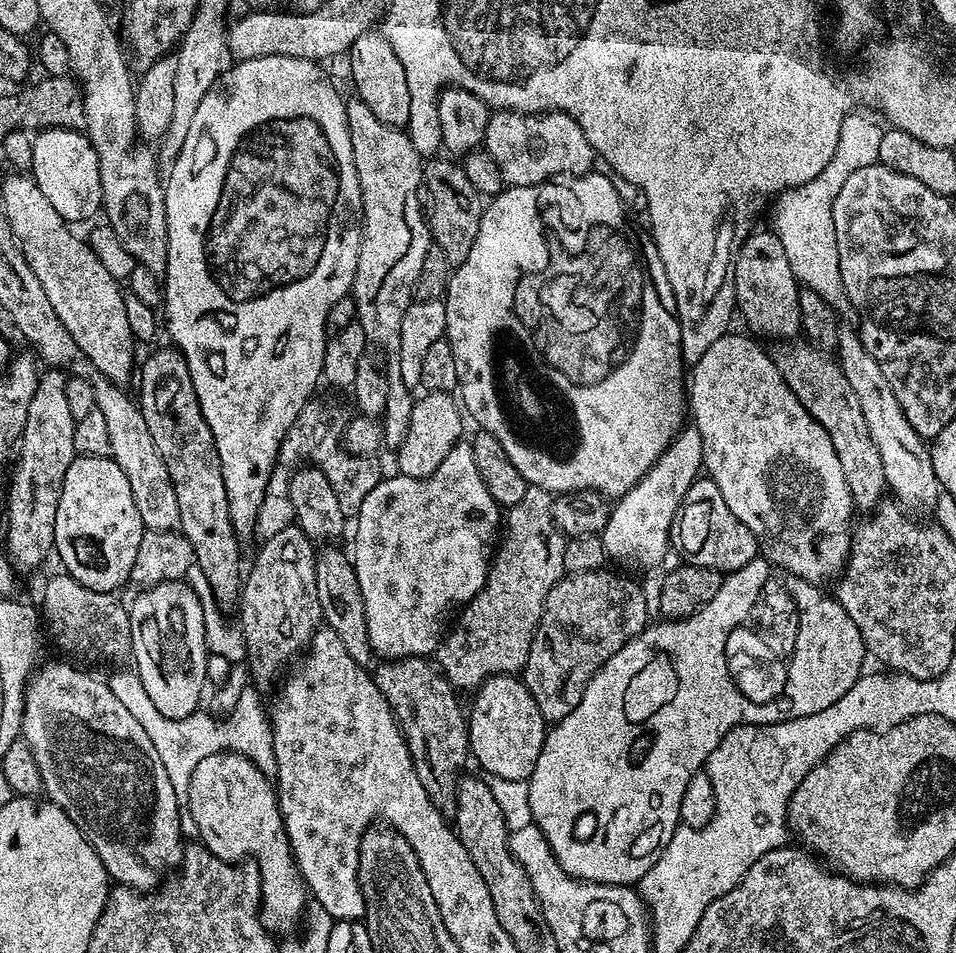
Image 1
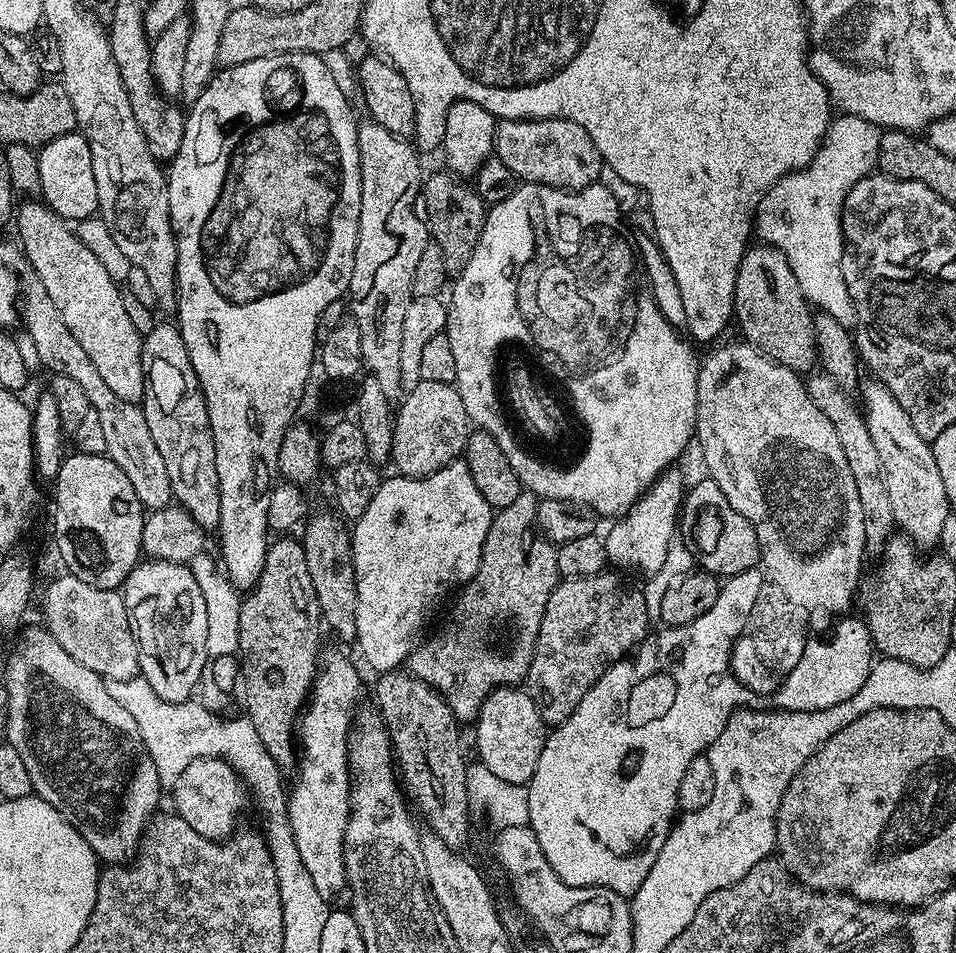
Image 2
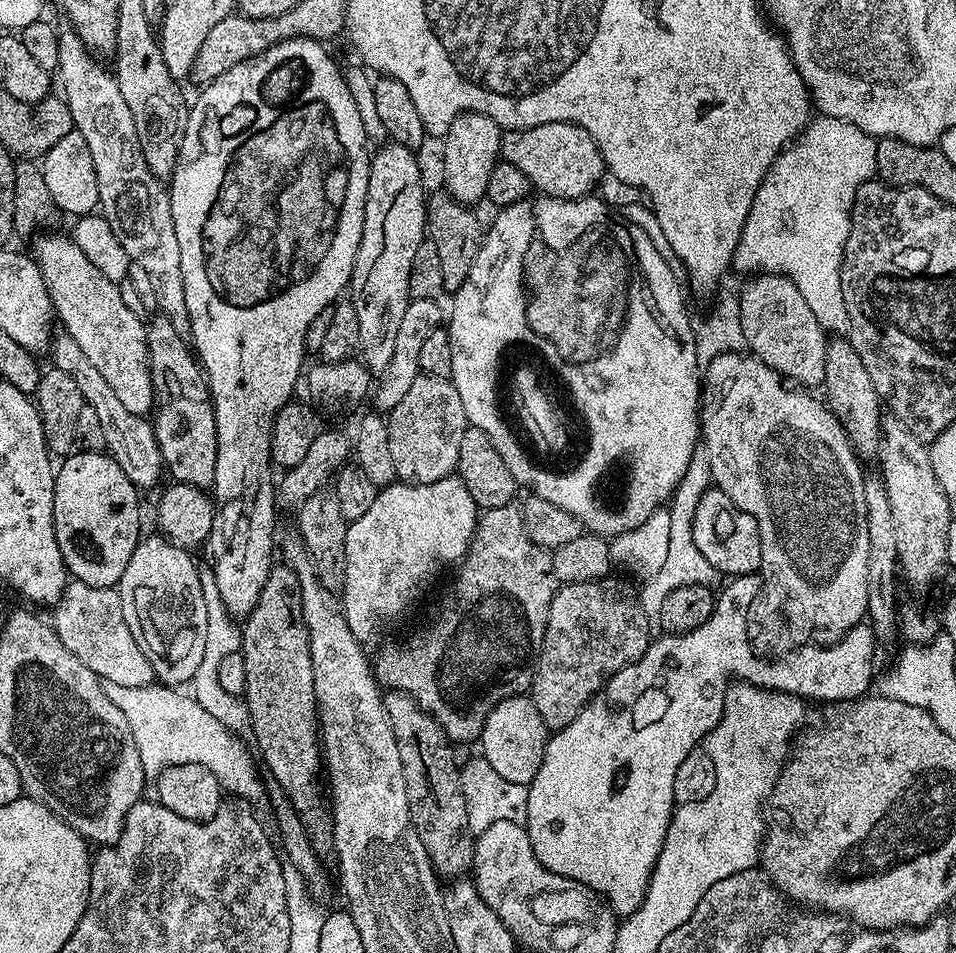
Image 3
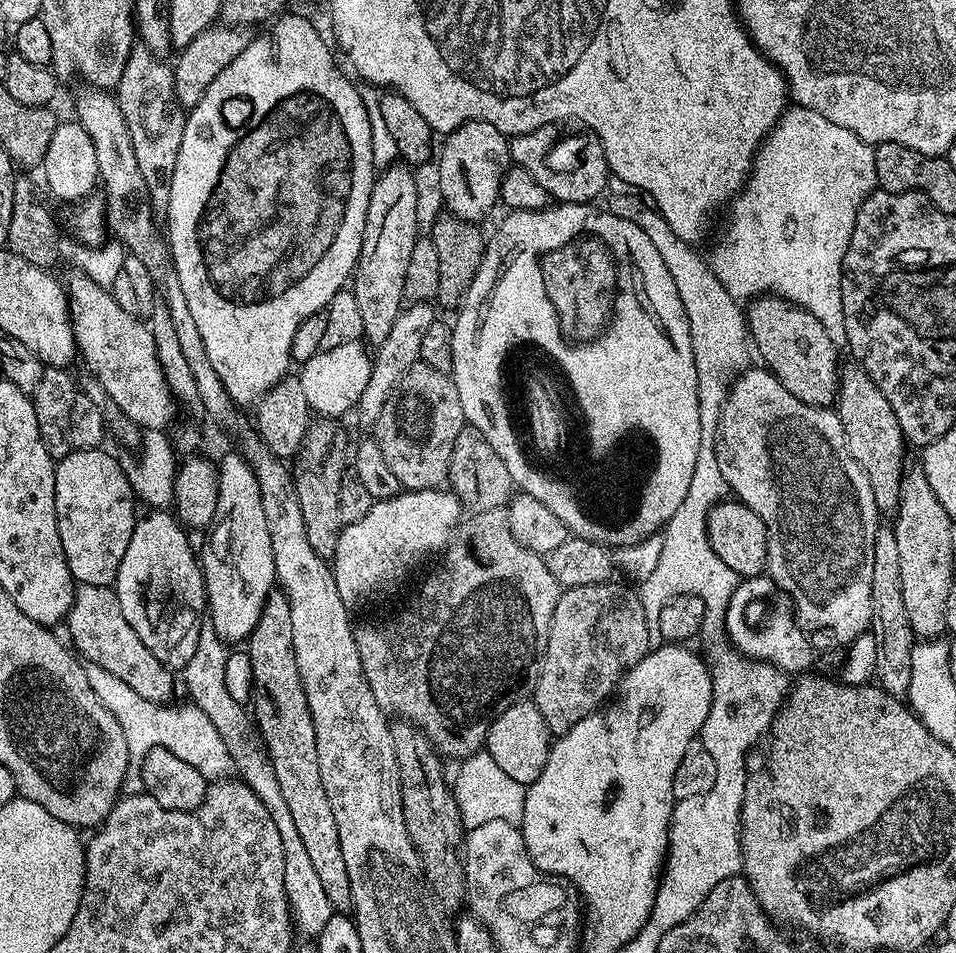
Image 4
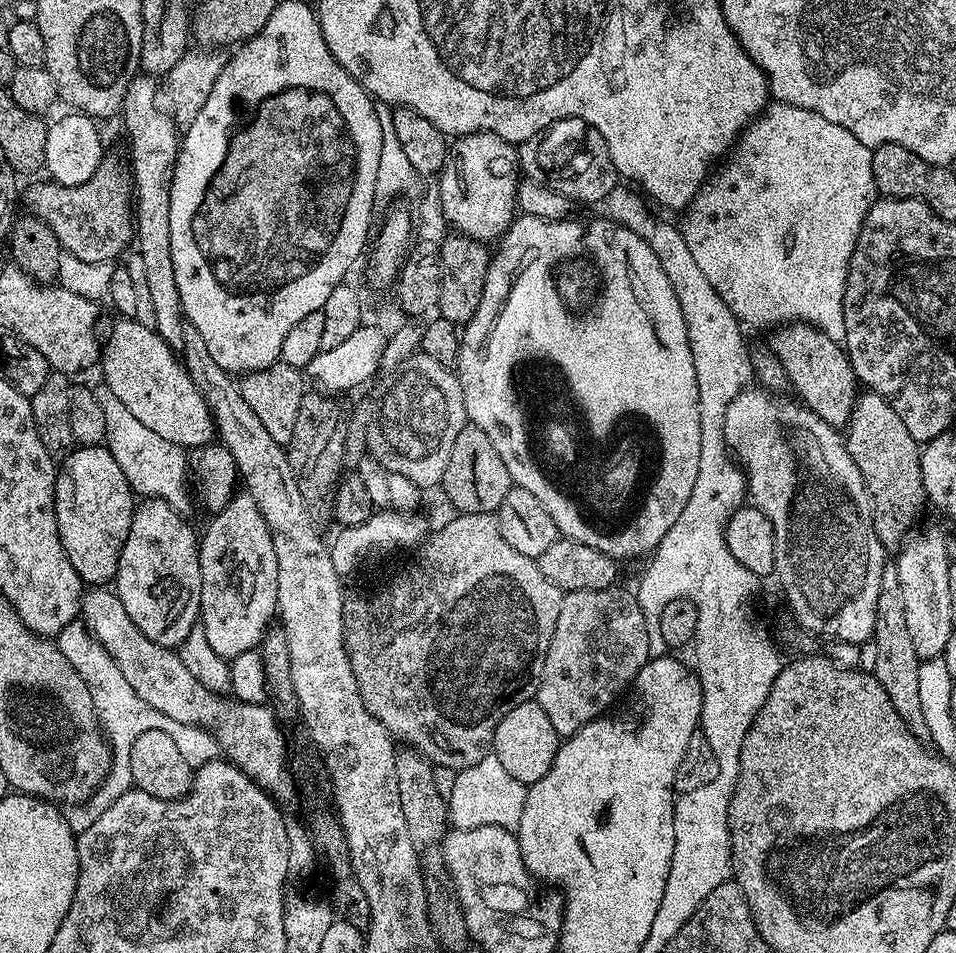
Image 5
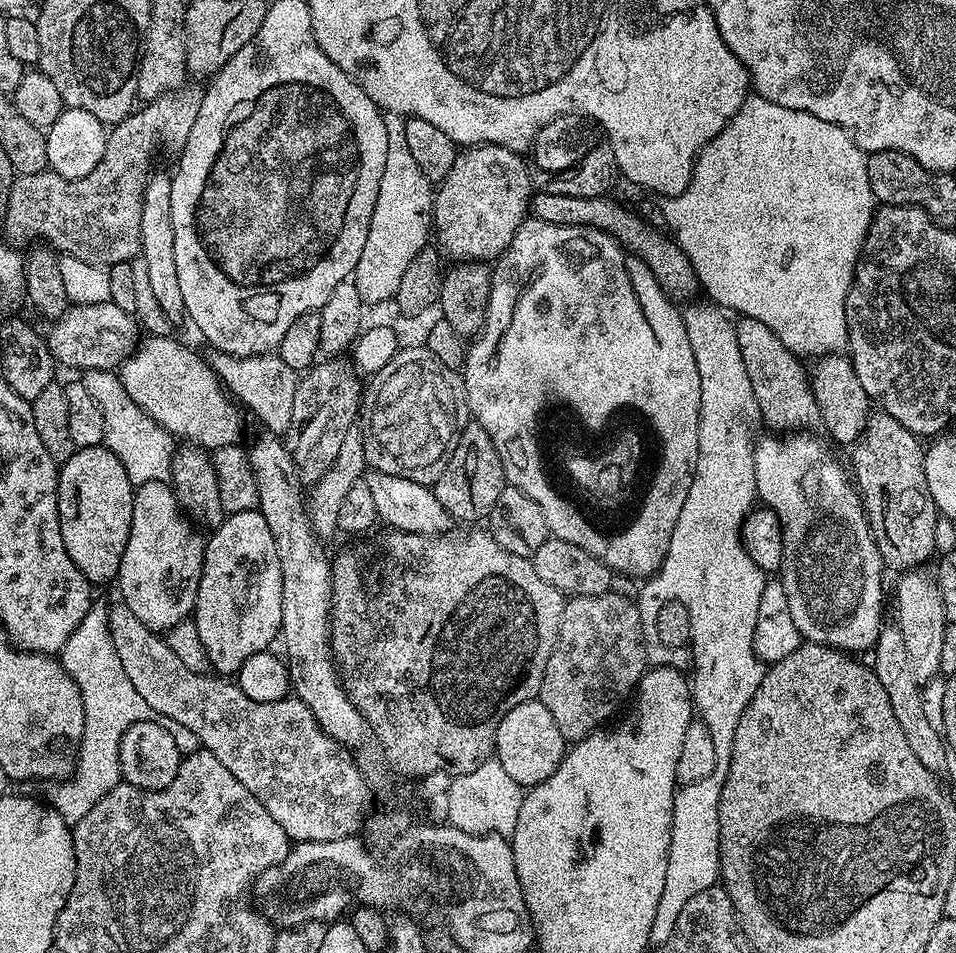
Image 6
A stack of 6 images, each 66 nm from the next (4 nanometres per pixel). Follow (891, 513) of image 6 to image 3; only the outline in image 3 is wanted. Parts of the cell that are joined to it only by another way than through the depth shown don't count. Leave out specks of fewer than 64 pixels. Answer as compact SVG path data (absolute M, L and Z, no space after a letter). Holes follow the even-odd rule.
M832 336L829 339L826 346L826 374L822 388L823 391L828 391L827 403L838 418L838 422L844 425L844 432L853 449L861 457L875 457L880 450L882 401L878 390L874 390L874 382L870 379L866 365L862 363L862 358L858 358L858 350L854 350L852 343L845 337Z

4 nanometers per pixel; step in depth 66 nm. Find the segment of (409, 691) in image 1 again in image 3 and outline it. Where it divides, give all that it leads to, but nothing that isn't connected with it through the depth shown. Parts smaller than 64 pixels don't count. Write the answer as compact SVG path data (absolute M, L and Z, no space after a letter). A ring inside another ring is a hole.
M388 690L383 697L390 730L394 730L394 742L398 742L398 758L402 758L402 778L406 778L412 825L418 838L422 838L422 846L437 877L463 877L471 869L476 842L460 785L461 769L456 767L451 754L453 741L410 694Z

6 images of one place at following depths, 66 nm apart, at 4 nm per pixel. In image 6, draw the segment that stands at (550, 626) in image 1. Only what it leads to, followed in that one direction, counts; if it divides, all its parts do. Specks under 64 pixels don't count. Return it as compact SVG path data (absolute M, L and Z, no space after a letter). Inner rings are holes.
M613 590L597 596L574 596L565 603L562 622L550 662L546 662L546 674L542 674L539 700L554 714L558 730L562 730L565 742L585 740L597 731L616 711L620 703L637 691L646 669L649 667L648 648L644 645L646 625L640 616L635 599Z

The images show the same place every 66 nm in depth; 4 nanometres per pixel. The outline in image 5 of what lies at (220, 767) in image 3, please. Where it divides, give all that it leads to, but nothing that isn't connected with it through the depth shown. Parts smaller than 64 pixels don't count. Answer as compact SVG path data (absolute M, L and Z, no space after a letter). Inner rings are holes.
M73 622L66 625L60 632L58 643L62 654L66 654L70 666L74 666L74 670L78 670L78 674L86 682L86 686L90 690L90 698L94 698L96 717L100 719L100 727L112 749L112 765L104 783L97 788L95 794L85 804L73 804L67 809L68 825L72 832L79 834L90 826L94 826L94 822L98 822L98 818L102 818L105 809L113 801L122 798L122 794L130 791L133 787L132 771L130 770L132 747L136 740L144 732L149 732L151 728L162 725L163 730L172 735L174 742L178 742L178 750L182 750L182 758L186 758L186 762L194 770L202 767L208 760L217 759L216 740L208 733L208 730L195 728L192 724L174 722L174 718L164 718L162 714L158 714L158 710L154 710L149 704L142 702L142 698L138 698L138 694L134 694L130 682L126 682L122 670L118 670L114 658L110 658L110 654L106 654L106 650L83 623Z

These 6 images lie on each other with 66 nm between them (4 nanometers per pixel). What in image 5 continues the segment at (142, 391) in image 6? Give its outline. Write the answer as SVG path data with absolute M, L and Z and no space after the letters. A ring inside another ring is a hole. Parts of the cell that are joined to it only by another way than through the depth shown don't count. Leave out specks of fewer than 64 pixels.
M133 318L117 321L108 340L106 336L106 347L102 352L107 391L112 392L114 398L118 398L118 402L122 402L122 406L146 426L146 430L154 430L154 434L166 438L166 442L185 450L213 443L217 435L216 421L183 359L166 346L155 328L142 326Z

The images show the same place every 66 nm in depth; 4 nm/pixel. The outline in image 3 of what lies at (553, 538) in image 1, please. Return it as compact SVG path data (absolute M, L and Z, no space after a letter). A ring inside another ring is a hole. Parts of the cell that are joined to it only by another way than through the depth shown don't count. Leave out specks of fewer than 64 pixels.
M516 502L506 506L498 506L497 508L489 508L477 519L476 533L472 535L472 541L468 547L468 555L464 557L462 563L455 569L455 572L456 581L449 586L448 593L445 594L444 601L441 602L440 609L436 612L436 624L422 629L421 632L414 633L413 636L406 637L396 649L382 649L380 657L377 660L375 657L374 671L377 681L385 689L394 692L405 692L413 696L422 706L422 710L426 710L436 719L438 726L442 726L442 730L448 735L449 740L453 742L476 742L479 741L482 730L486 726L486 718L490 714L490 710L494 710L494 706L498 702L502 702L511 696L525 695L531 689L532 679L536 673L536 663L544 645L546 622L550 614L550 602L556 593L558 581L552 569L551 551L535 544L530 538L530 534L526 534L524 509Z

